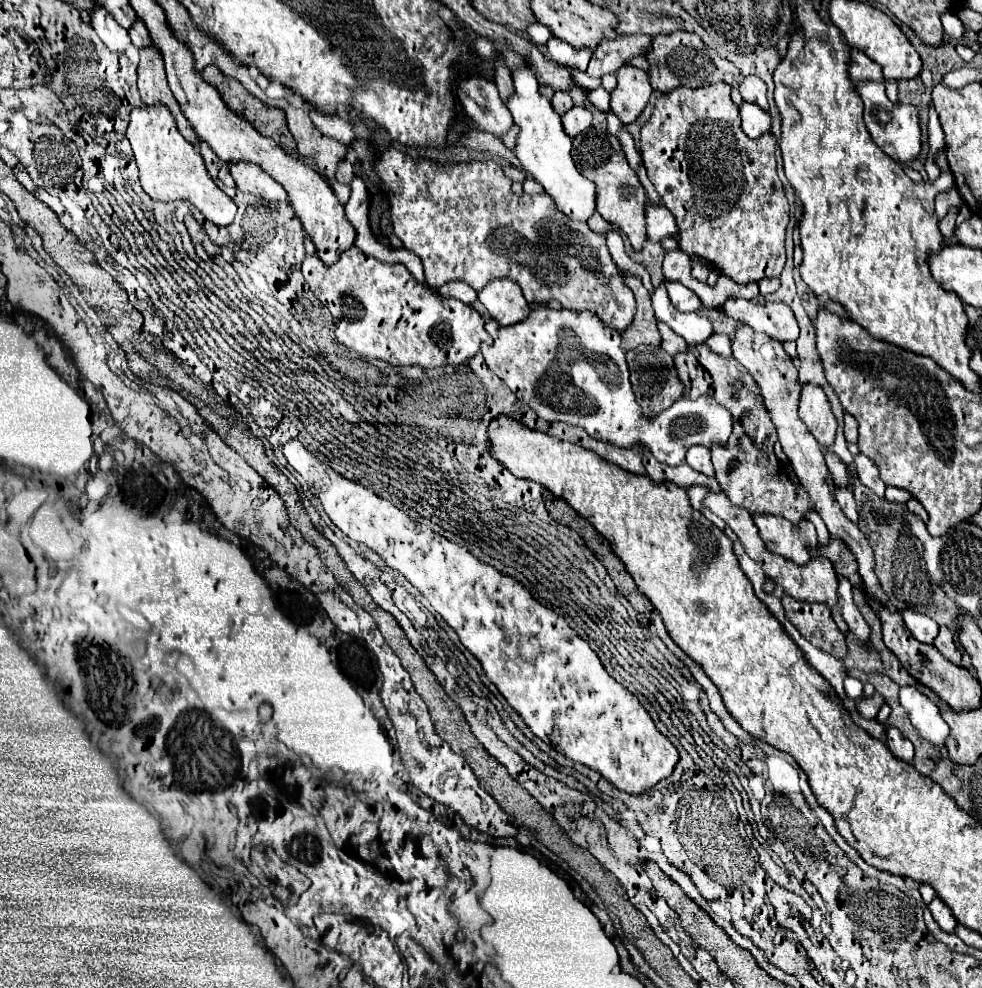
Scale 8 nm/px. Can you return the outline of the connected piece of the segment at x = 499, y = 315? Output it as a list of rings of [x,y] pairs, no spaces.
[[[508,277],[490,281],[482,291],[478,291],[478,299],[500,325],[514,325],[524,321],[530,313],[530,305],[520,287]]]

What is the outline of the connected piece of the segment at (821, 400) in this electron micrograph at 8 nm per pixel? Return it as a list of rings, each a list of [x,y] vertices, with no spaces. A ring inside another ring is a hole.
[[[804,383],[802,385],[802,397],[798,405],[798,415],[806,423],[808,431],[816,435],[816,441],[820,445],[834,443],[836,433],[836,417],[830,409],[830,401],[820,385],[816,383]]]

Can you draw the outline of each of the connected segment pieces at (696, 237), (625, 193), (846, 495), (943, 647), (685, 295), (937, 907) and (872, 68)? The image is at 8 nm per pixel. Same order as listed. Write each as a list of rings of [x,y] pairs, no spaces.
[[[714,83],[698,89],[678,87],[662,93],[656,99],[650,119],[642,127],[640,155],[648,171],[648,179],[676,219],[676,241],[680,251],[684,251],[688,257],[694,255],[710,263],[712,269],[736,283],[780,277],[786,263],[784,233],[790,219],[790,205],[776,173],[774,151],[776,137],[772,133],[758,137],[758,141],[744,135],[738,105],[732,103],[730,87],[726,83]]]
[[[590,127],[588,131],[574,137],[572,157],[578,171],[596,185],[596,211],[616,229],[620,229],[634,251],[640,251],[646,241],[646,217],[644,217],[644,199],[646,191],[636,177],[636,171],[628,165],[620,141],[610,135],[606,129]]]
[[[836,487],[836,491],[834,491],[834,497],[836,497],[838,505],[842,507],[844,515],[846,515],[850,521],[858,523],[860,515],[858,515],[858,511],[856,511],[856,501],[854,501],[852,489],[848,489],[848,487]]]
[[[940,627],[940,633],[938,633],[938,637],[936,637],[934,647],[936,647],[946,659],[950,659],[954,665],[964,667],[964,665],[962,665],[962,653],[958,651],[958,647],[956,647],[956,643],[954,643],[954,635],[952,635],[950,629]]]
[[[674,283],[670,289],[670,301],[678,311],[698,311],[700,309],[700,299],[696,297],[694,291],[686,289],[680,283]]]
[[[936,897],[936,899],[928,905],[928,909],[930,909],[930,913],[932,913],[934,921],[936,921],[944,931],[948,931],[948,933],[952,933],[952,931],[954,931],[954,927],[958,925],[958,921],[954,919],[952,911],[944,905],[944,901],[942,901],[942,899],[938,899],[938,897]]]
[[[850,49],[850,67],[848,75],[852,81],[880,81],[884,83],[884,77],[880,77],[880,67],[870,61],[860,49]]]

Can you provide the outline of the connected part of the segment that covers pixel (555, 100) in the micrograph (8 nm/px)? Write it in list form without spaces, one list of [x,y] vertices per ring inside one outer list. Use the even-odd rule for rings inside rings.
[[[556,91],[552,97],[552,107],[558,115],[564,115],[568,109],[572,109],[572,99],[566,91]]]

